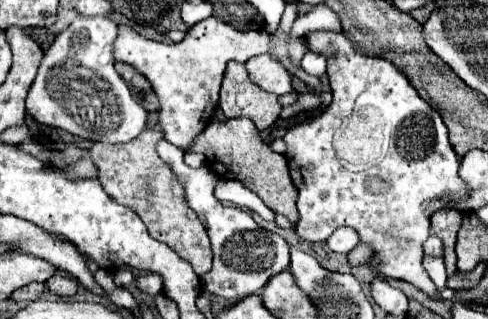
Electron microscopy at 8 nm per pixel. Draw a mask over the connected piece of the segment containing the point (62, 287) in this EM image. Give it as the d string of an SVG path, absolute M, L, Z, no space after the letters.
M54 275L48 279L48 289L54 295L62 295L62 297L72 297L78 291L78 281L74 277L68 275Z

